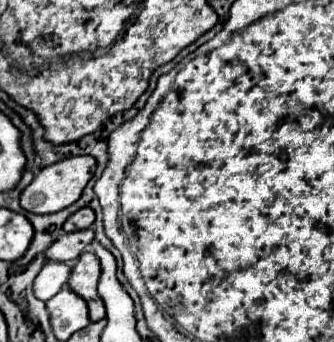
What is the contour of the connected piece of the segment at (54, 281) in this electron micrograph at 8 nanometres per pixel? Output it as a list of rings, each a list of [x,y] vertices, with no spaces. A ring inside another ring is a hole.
[[[49,261],[43,265],[41,273],[35,279],[35,297],[41,301],[49,301],[55,293],[59,293],[71,275],[71,267],[61,261]]]

